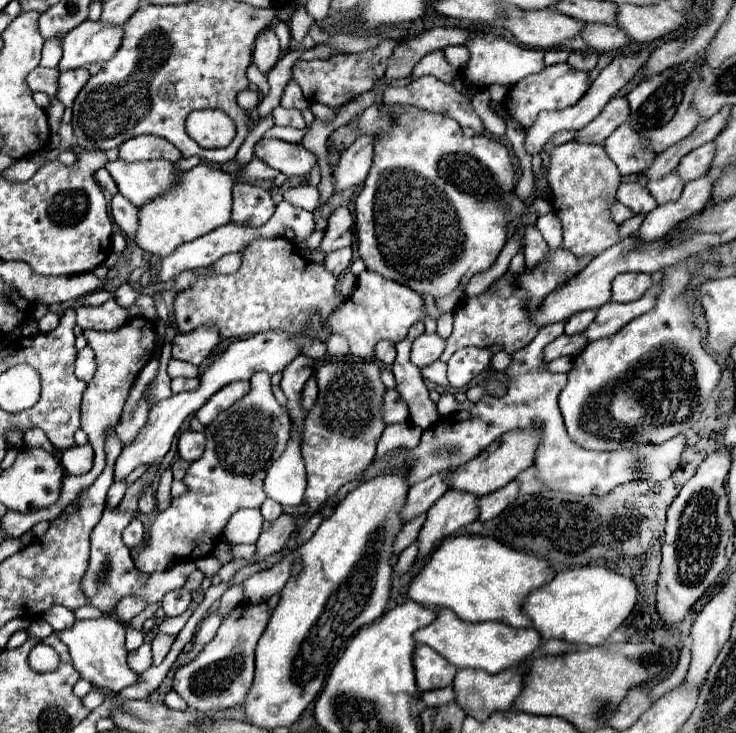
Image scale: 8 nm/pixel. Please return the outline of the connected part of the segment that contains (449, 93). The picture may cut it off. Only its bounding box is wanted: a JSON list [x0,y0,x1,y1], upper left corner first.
[382,75,484,133]

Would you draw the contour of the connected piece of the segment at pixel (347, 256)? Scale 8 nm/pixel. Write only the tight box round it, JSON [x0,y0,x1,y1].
[324,247,352,275]

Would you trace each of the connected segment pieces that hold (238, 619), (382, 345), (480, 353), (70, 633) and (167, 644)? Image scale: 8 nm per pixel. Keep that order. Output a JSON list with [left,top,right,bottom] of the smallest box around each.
[[172,605,272,713],[374,341,396,365],[448,347,492,387],[58,615,140,693],[152,633,174,665]]

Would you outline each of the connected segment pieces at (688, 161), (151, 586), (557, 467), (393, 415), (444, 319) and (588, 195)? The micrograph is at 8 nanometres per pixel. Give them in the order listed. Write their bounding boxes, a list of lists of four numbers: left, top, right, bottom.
[[678,143,716,183],[80,509,196,613],[336,321,684,501],[384,389,408,425],[436,313,452,339],[548,141,620,255]]

